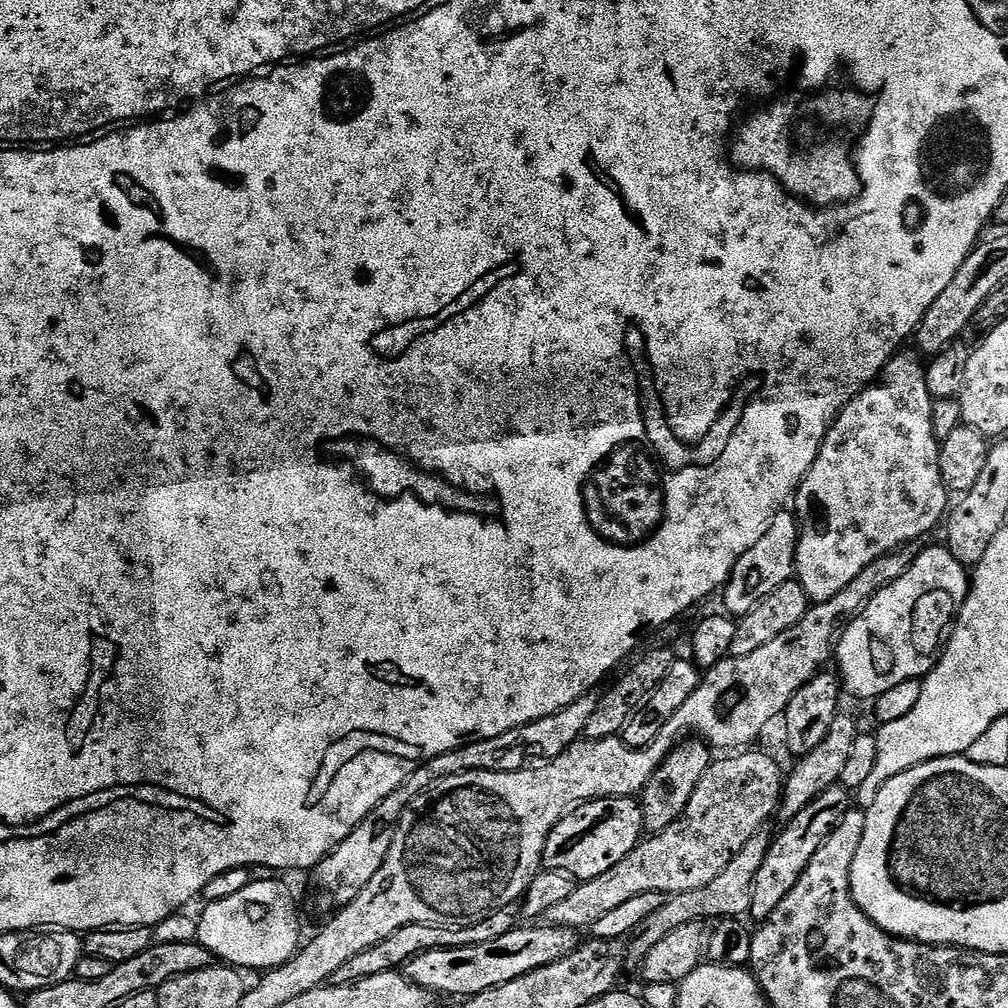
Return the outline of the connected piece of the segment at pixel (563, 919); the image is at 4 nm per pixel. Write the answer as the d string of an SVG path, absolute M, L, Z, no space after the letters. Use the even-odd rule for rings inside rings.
M744 750L739 754L729 755L732 756L729 760L717 759L713 762L706 774L702 774L698 790L694 790L694 795L690 797L690 806L686 806L682 818L678 818L674 826L666 826L666 830L641 839L636 848L630 850L630 854L626 854L626 858L622 858L618 866L610 866L606 874L598 874L598 878L577 883L574 894L569 894L562 903L546 910L543 923L550 928L588 930L594 922L598 922L598 918L602 918L602 914L615 910L630 898L638 898L638 894L661 892L667 898L676 896L679 892L698 890L714 882L714 878L718 878L718 874L722 874L722 870L730 866L734 857L761 832L765 827L764 823L771 816L777 815L784 794L785 769L780 769L780 764L774 757L767 756L764 752L752 751L756 750Z

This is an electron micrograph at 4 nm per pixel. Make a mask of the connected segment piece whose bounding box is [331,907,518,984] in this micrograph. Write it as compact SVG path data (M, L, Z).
M515 907L498 910L489 920L482 921L469 928L435 928L425 924L415 924L414 926L402 926L402 930L394 930L390 938L378 942L370 950L362 950L362 954L357 954L332 975L331 983L352 984L362 978L371 978L373 974L386 974L403 969L409 960L413 960L418 954L429 952L435 948L461 948L462 946L478 946L478 942L490 942L494 938L502 938L502 934L512 931L518 924L518 912Z

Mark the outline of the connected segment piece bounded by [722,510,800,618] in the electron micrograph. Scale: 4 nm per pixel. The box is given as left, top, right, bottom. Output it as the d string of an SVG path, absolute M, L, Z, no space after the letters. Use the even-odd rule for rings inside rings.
M782 510L774 518L774 522L770 522L770 530L766 530L766 534L762 534L762 538L758 538L758 542L754 542L754 546L750 546L750 550L746 550L742 558L738 558L727 584L722 589L723 611L733 618L750 614L750 610L754 610L754 606L774 594L778 586L793 579L799 541L800 526L795 515L791 511Z

